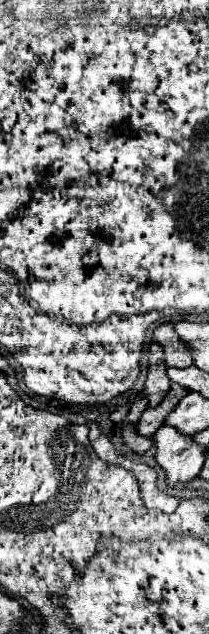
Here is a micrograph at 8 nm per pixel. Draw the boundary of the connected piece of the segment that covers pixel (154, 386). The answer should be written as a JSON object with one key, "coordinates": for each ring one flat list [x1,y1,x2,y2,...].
{"coordinates":[[152,362,150,372,148,372,148,380,146,380,144,388,140,390,140,394,148,396,150,406,158,406,162,402,164,394,168,394,168,390,170,390,170,378,166,378,166,364]]}

